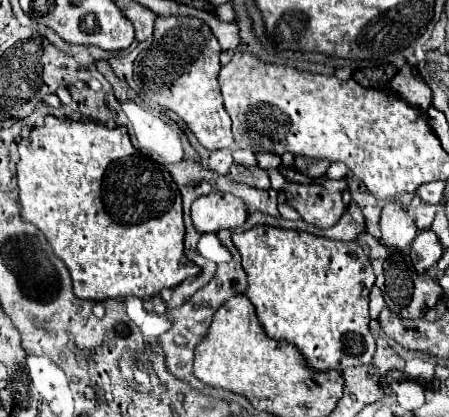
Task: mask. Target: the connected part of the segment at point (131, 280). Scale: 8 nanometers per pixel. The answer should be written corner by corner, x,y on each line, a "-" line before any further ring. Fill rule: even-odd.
52,115
46,117
44,127
34,127
30,131
30,135
26,139
22,139
18,143
18,165
16,165
16,177
18,177
18,189
20,189
20,203
22,203
22,219
34,223
36,227
40,227
40,231
44,231
44,235
48,235
48,243
52,243
52,249
56,251
56,255
60,255
60,259
64,259
66,267
70,269
72,281
74,281
74,291
76,297
84,297
84,299
92,299
92,301
104,301
104,299
126,299
130,295
146,299
146,297
156,297
160,295
162,289
170,289
180,285
184,279
188,277
196,277
202,273
202,269
198,265
194,265
186,253
184,253
184,221
182,221
182,197
178,191
176,181
172,179
170,171
162,165
156,165
154,161
150,161
144,153
140,153
132,143
130,143
130,135
126,127
106,127
98,121
72,121
72,119
56,119

